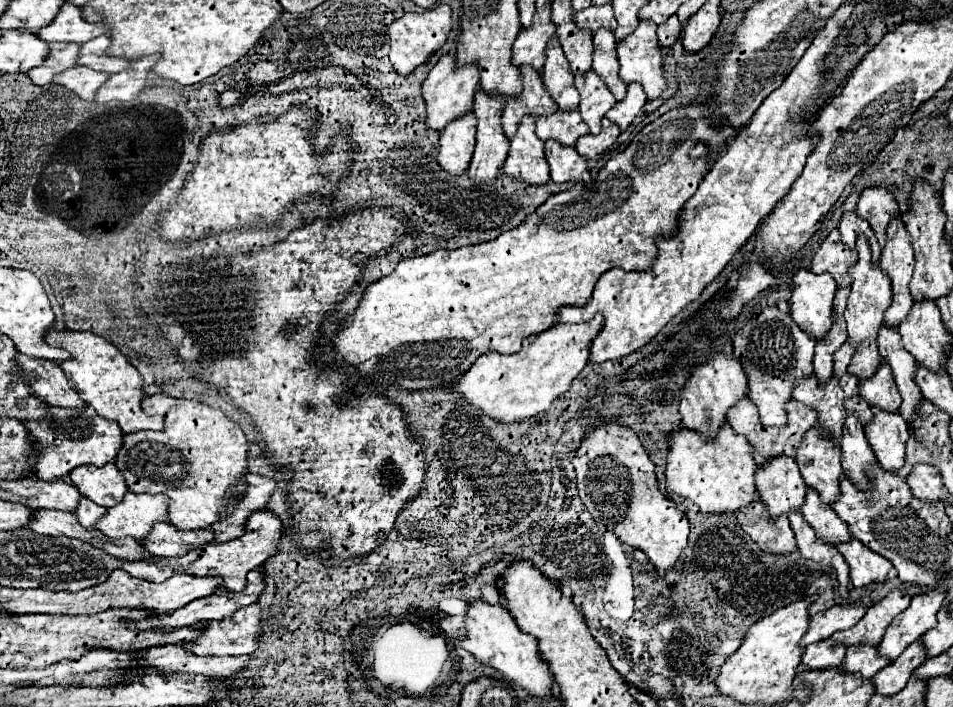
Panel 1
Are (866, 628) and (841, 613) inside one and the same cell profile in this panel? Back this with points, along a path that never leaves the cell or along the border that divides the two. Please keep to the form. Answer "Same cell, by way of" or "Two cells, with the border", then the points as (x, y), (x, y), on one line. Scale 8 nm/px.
Two cells, with the border (831, 639), (834, 632), (847, 630), (855, 626), (864, 617), (869, 608)

